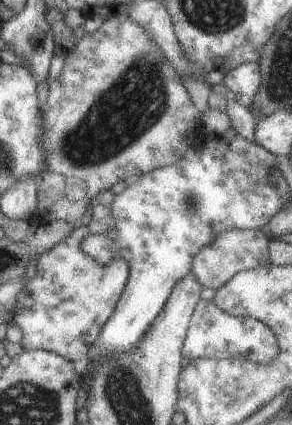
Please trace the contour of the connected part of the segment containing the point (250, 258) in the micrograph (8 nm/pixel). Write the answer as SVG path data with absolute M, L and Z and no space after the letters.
M227 229L219 233L209 245L205 245L193 256L189 271L202 288L217 289L233 275L268 263L267 245L269 238L261 230Z

